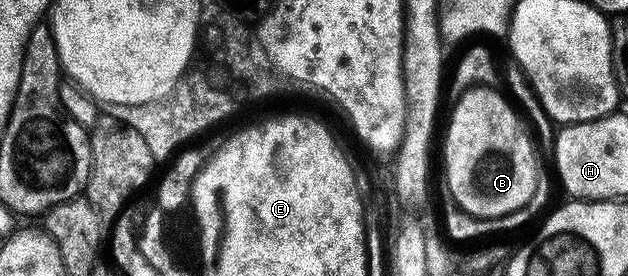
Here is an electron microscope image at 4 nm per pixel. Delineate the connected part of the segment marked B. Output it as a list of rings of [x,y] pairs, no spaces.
[[[468,87],[459,94],[460,102],[452,109],[452,118],[448,121],[448,134],[444,137],[444,177],[448,180],[448,193],[453,197],[455,208],[466,213],[471,218],[483,219],[486,217],[501,217],[507,213],[513,213],[523,207],[530,199],[530,195],[534,195],[534,187],[536,186],[536,174],[538,166],[536,166],[536,153],[532,150],[532,141],[528,138],[528,133],[524,130],[524,125],[520,122],[518,114],[512,110],[512,105],[500,93],[495,93],[496,89],[492,87]]]

